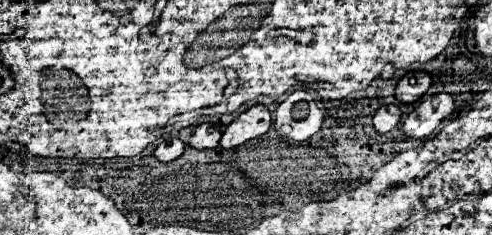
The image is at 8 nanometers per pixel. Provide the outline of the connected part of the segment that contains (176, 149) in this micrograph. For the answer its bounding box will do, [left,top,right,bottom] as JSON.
[154,138,186,162]

